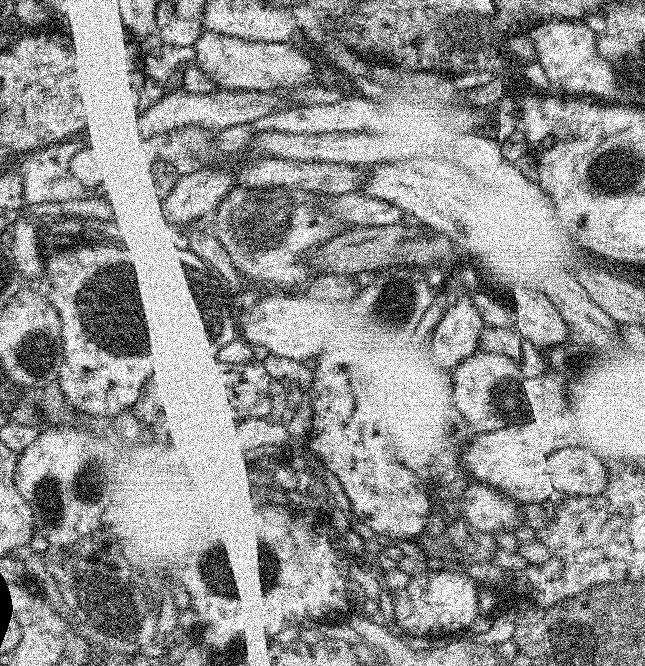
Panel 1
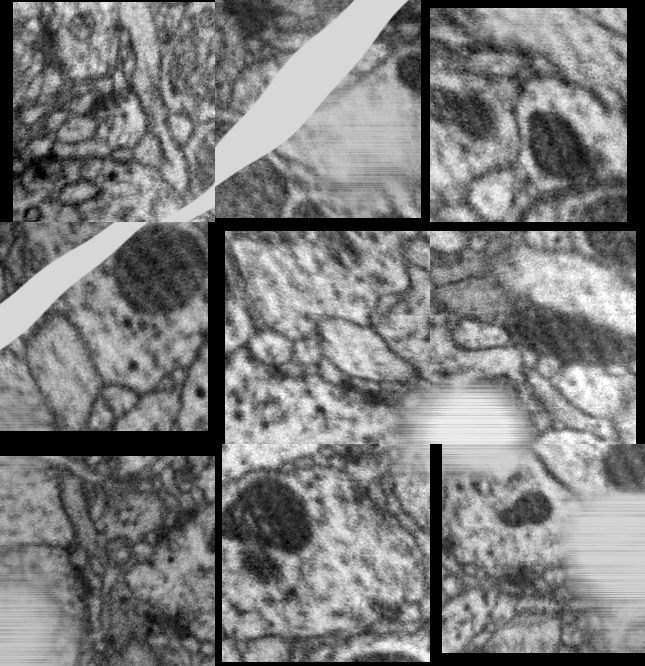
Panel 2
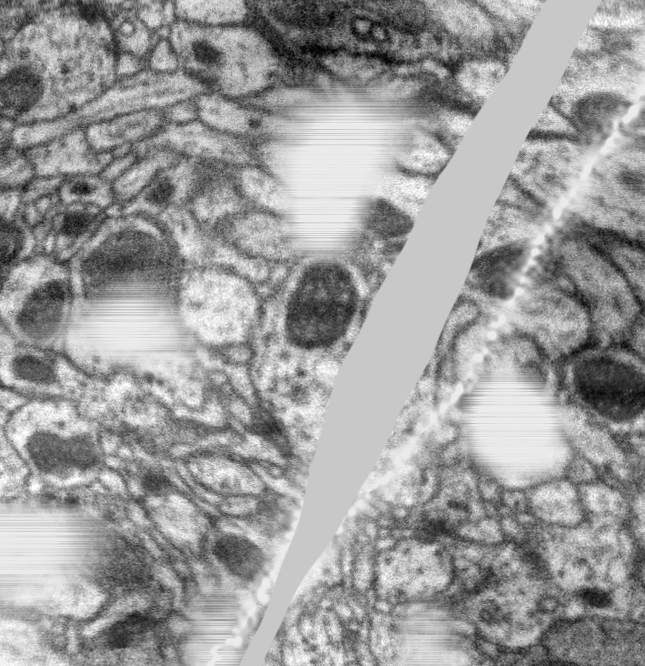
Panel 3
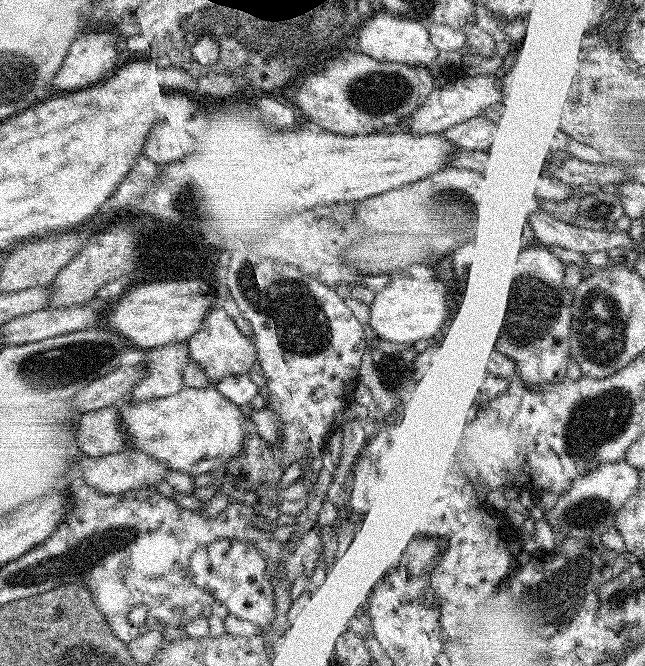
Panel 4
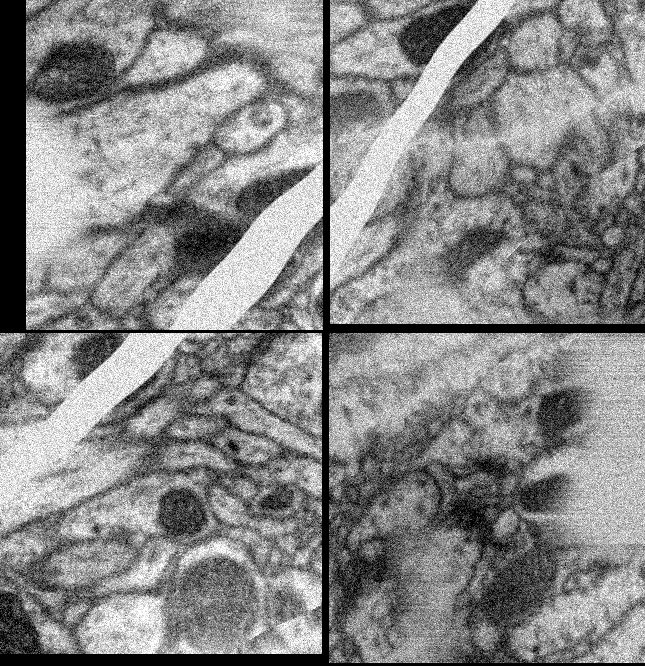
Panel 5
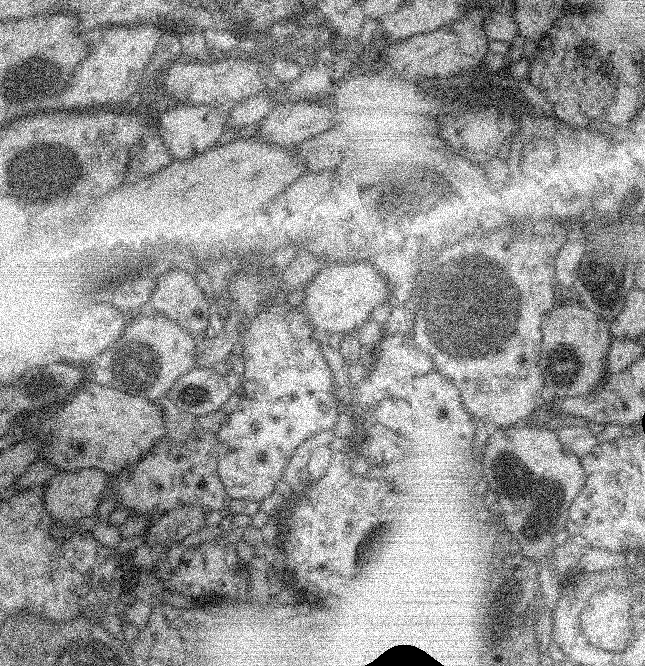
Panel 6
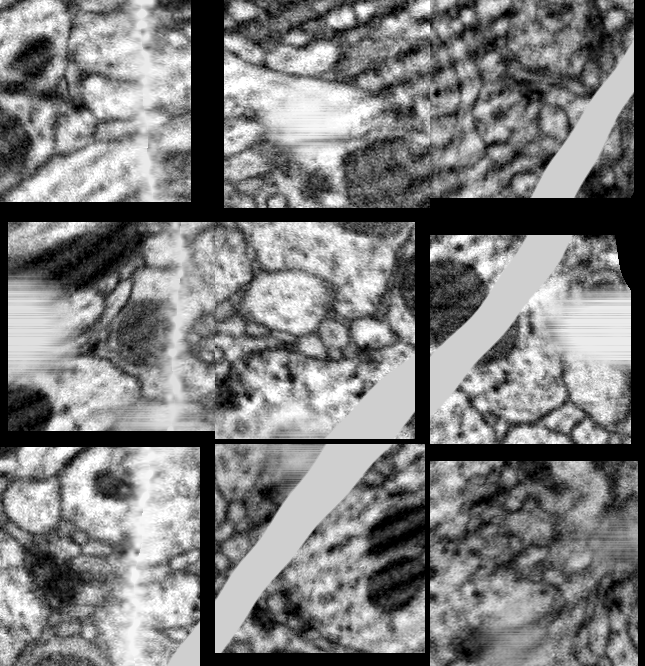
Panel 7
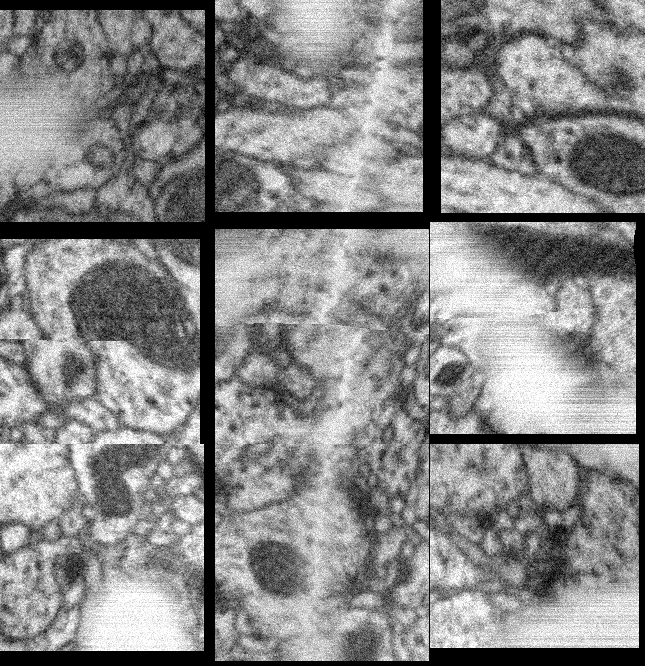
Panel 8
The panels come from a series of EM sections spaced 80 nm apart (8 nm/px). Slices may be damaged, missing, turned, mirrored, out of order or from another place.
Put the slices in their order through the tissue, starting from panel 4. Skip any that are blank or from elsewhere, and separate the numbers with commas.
4, 5, 3, 1, 6, 8, 7, 2

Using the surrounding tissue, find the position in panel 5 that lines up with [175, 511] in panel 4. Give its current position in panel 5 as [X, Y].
[538, 213]

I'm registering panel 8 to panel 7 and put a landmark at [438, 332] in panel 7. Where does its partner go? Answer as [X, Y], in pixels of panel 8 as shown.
[188, 353]

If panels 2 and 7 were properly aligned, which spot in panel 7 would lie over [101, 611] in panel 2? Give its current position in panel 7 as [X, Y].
[593, 627]

